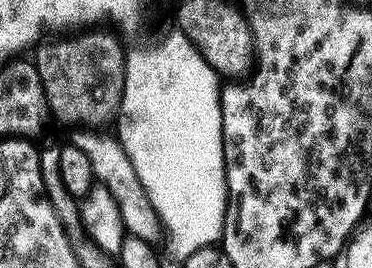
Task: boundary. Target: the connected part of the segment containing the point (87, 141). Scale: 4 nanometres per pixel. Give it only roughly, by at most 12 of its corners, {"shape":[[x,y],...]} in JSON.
{"shape":[[77,129],[92,177],[125,231],[154,239],[158,219],[119,137]]}

